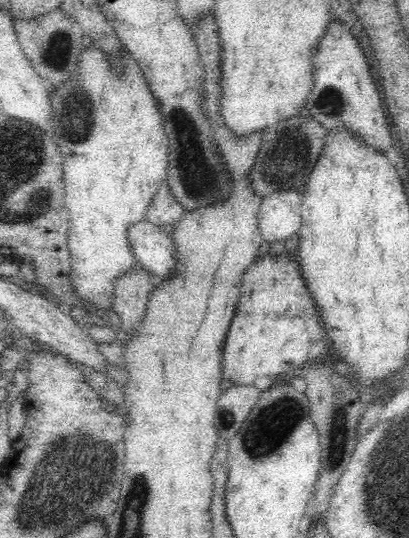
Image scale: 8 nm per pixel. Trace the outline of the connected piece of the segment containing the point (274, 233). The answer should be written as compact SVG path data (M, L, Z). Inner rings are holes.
M296 190L272 192L261 202L258 231L264 245L281 241L284 244L297 234L302 224L302 200Z

